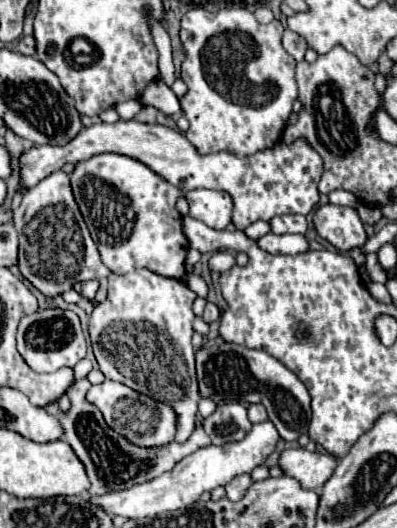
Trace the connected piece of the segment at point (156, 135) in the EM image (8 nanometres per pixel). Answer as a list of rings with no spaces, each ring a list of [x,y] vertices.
[[[136,119],[132,121],[118,121],[114,125],[108,123],[94,123],[84,127],[72,141],[66,145],[34,145],[24,149],[18,163],[20,163],[20,181],[16,193],[32,189],[52,171],[62,169],[66,163],[80,163],[88,161],[100,153],[120,153],[134,157],[148,165],[154,173],[166,179],[170,185],[180,187],[182,191],[192,189],[222,189],[234,201],[234,217],[232,225],[238,231],[244,231],[254,221],[270,221],[276,215],[286,213],[300,213],[308,215],[318,205],[318,181],[322,175],[322,159],[320,155],[306,143],[296,141],[292,147],[280,143],[274,149],[260,151],[256,155],[236,157],[234,153],[220,151],[210,155],[198,155],[190,141],[164,125],[148,125]]]

